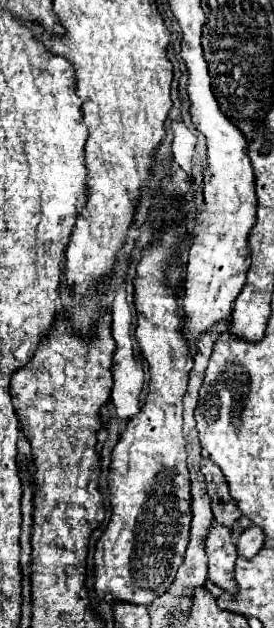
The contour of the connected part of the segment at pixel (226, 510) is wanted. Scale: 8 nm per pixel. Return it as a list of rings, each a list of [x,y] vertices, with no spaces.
[[[201,459],[201,473],[205,475],[205,481],[207,481],[213,517],[219,523],[231,527],[233,535],[239,537],[251,523],[249,519],[245,519],[245,515],[241,515],[237,501],[229,495],[229,487],[225,483],[225,477],[221,475],[221,469],[211,459]]]

